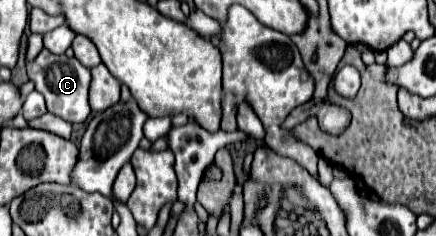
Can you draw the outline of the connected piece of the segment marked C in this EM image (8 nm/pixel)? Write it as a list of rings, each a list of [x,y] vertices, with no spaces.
[[[46,49],[40,51],[40,55],[26,65],[28,77],[34,83],[36,91],[44,95],[46,107],[52,115],[58,115],[60,119],[68,123],[82,123],[90,115],[88,107],[88,87],[90,87],[90,71],[76,59],[66,55],[52,55]]]

